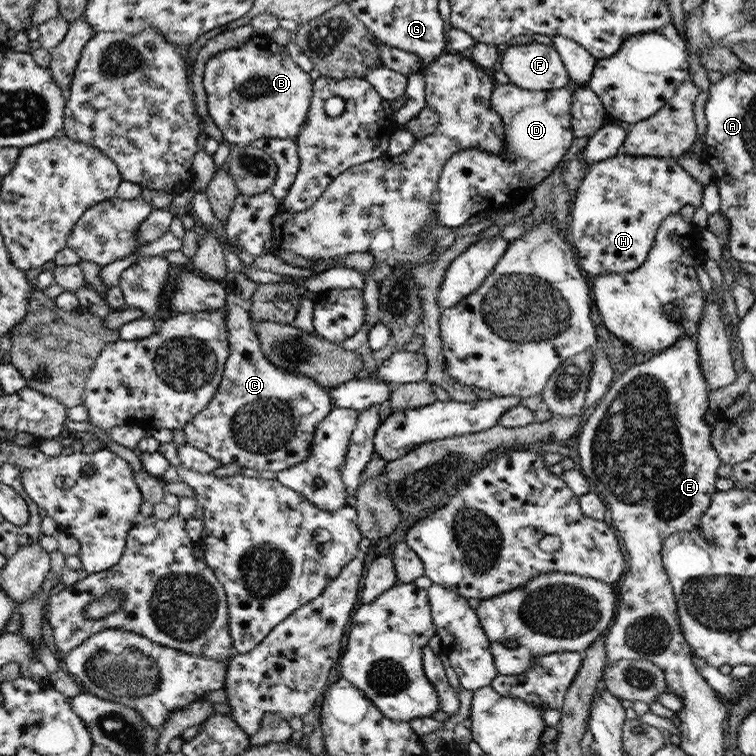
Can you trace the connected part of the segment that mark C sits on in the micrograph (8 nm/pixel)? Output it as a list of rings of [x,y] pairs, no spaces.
[[[230,304],[226,306],[224,322],[228,325],[230,356],[227,358],[222,384],[207,408],[196,414],[182,428],[186,444],[210,454],[212,458],[222,462],[222,465],[236,462],[244,468],[254,468],[259,472],[270,470],[278,473],[304,462],[310,456],[316,426],[334,408],[330,388],[308,376],[288,372],[272,364],[260,347],[249,311],[239,305]]]

